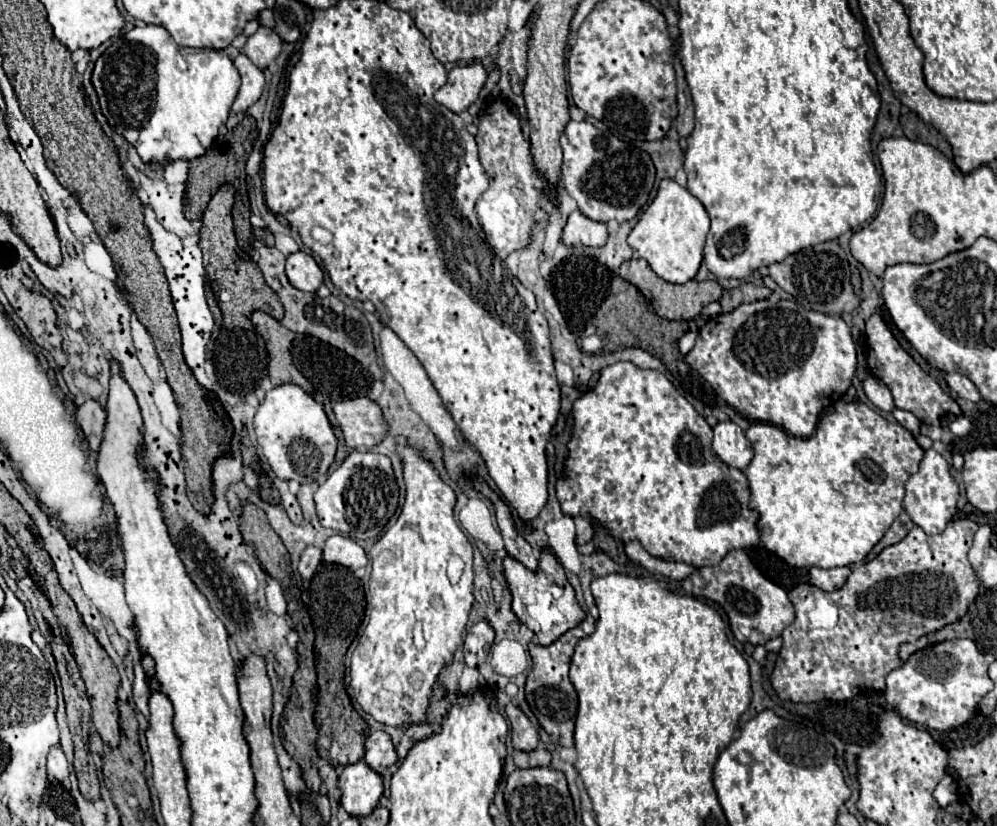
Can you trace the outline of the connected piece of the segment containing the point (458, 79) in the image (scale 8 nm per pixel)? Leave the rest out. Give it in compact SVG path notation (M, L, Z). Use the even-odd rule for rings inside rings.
M479 61L463 67L453 67L449 71L447 83L435 93L435 101L453 113L461 113L477 99L485 79L487 71Z

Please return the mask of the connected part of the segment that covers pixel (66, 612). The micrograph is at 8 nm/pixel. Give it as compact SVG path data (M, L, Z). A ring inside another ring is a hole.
M41 565L41 567L27 567L27 573L33 577L33 581L39 585L39 589L45 593L45 597L49 599L53 613L59 619L59 625L63 627L65 633L65 641L69 641L69 649L79 665L81 671L81 679L87 687L87 697L91 703L91 723L95 725L97 733L101 735L101 739L109 745L109 747L117 747L119 743L119 715L117 715L117 685L119 685L119 673L117 667L113 665L111 657L105 653L105 649L99 645L99 641L95 639L95 635L89 633L89 629L85 627L81 615L77 613L77 607L73 603L73 599L63 591L63 587L59 585L57 579L57 571L51 565Z

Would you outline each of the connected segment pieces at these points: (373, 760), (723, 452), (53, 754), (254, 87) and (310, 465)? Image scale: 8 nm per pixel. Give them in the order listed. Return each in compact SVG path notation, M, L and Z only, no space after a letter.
M373 731L365 739L365 757L363 759L373 771L383 775L389 765L397 763L397 753L391 743L391 737L385 731Z
M723 421L713 427L713 451L723 463L741 471L745 471L753 459L749 439L733 421Z
M53 747L47 757L47 776L49 782L58 781L62 783L70 775L70 764L61 747Z
M243 53L237 55L233 63L241 73L241 89L239 89L239 93L231 105L231 111L241 113L241 111L247 111L261 97L265 77L263 77L263 71L259 67L255 67L253 61Z
M279 385L267 391L255 413L255 431L265 459L279 479L313 483L333 463L337 439L331 423L323 407L297 385Z

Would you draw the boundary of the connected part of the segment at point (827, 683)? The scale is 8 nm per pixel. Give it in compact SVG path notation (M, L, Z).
M953 519L939 535L925 535L923 529L913 527L905 539L885 547L873 561L853 569L847 583L827 593L815 585L803 583L789 591L789 599L795 605L795 621L783 631L783 647L777 653L775 669L771 673L771 685L781 699L793 703L813 701L843 701L863 691L883 691L889 671L901 667L897 649L905 641L915 641L921 635L933 633L949 623L961 619L973 599L977 597L979 583L969 567L967 551L973 543L977 523L969 519Z

